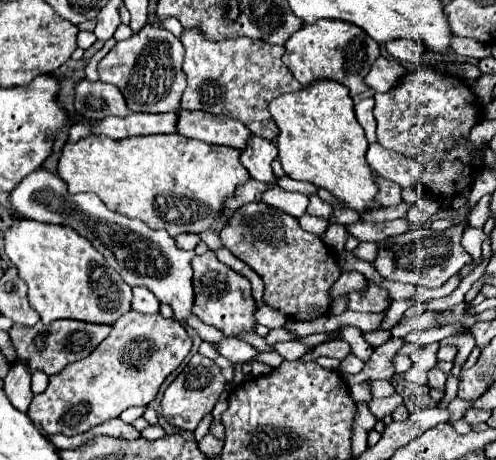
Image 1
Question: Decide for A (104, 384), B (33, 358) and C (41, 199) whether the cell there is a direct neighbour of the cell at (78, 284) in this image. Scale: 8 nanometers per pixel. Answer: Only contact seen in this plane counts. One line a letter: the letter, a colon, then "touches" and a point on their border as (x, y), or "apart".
A: touches (120, 315)
B: touches (76, 320)
C: touches (88, 240)

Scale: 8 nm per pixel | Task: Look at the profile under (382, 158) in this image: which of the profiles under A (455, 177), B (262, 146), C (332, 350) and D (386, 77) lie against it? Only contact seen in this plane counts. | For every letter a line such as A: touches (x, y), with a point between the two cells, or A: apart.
A: touches (405, 155)
B: apart
C: apart
D: apart

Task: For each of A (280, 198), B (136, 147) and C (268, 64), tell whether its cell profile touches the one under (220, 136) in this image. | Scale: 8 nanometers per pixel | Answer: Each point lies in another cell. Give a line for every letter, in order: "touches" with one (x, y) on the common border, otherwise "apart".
A: apart
B: touches (208, 143)
C: touches (220, 114)

